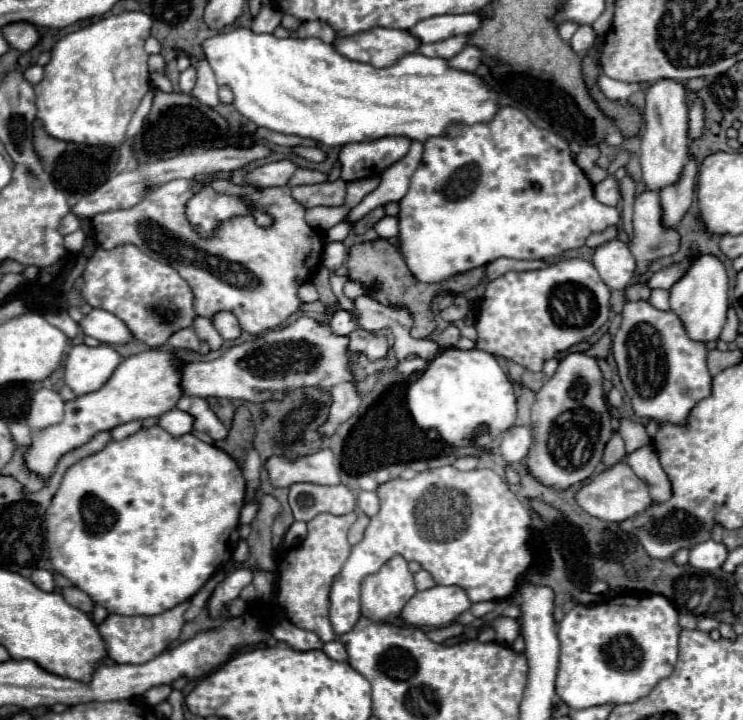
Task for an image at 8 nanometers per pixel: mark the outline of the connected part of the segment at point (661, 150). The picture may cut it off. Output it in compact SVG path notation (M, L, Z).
M658 79L646 91L644 107L646 129L642 135L640 163L642 179L648 189L662 189L678 181L684 161L688 161L688 101L686 87L678 79Z

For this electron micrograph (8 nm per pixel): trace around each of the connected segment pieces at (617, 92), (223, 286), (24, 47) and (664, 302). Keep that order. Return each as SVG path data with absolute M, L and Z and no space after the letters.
M606 75L598 77L598 85L604 91L606 97L610 99L618 99L618 101L626 101L634 91L638 91L642 87L642 83L626 83L626 81L616 81L610 79Z
M176 179L176 181L160 185L152 193L148 193L148 197L142 203L138 203L130 209L118 209L118 211L108 211L108 213L96 215L92 219L96 243L102 249L112 249L122 243L134 243L138 249L144 249L144 253L150 253L158 261L164 261L166 265L176 269L180 273L180 277L190 285L190 289L194 293L194 311L202 317L212 319L218 313L218 309L228 309L238 317L240 327L250 335L260 335L260 333L266 333L268 329L276 329L286 319L300 313L302 299L298 297L298 289L304 283L308 283L310 277L318 269L320 255L324 249L322 235L306 223L306 219L304 219L306 209L292 197L288 185L272 187L272 189L250 189L250 187L238 187L230 181L210 179L208 183L220 193L236 193L246 199L254 199L256 205L260 205L274 217L274 225L270 225L268 229L262 229L252 221L250 215L242 215L242 217L234 217L232 221L220 225L216 237L204 241L200 237L196 237L196 233L192 231L192 227L188 225L188 221L184 217L184 205L186 205L188 197L192 197L192 193L196 193L202 183L198 183L194 179Z
M24 21L6 25L6 27L2 29L2 33L4 33L6 41L8 41L14 49L24 51L24 53L30 51L30 49L40 41L38 29L36 29L32 23L24 23Z
M652 289L652 297L650 297L650 303L662 311L666 311L670 305L668 305L668 291L666 289Z

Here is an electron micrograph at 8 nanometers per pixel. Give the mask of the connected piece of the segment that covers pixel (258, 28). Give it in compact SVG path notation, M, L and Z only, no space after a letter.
M262 5L258 17L252 21L252 31L254 33L274 33L274 29L282 21L282 11L276 5Z

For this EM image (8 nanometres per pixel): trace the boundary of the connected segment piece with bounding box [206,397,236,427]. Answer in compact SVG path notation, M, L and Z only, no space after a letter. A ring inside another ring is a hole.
M208 397L206 399L208 401L208 405L212 407L212 411L216 413L216 417L226 425L226 427L230 427L230 423L232 423L232 417L234 417L234 405L232 405L232 401L228 401L228 399L218 399L218 397Z

